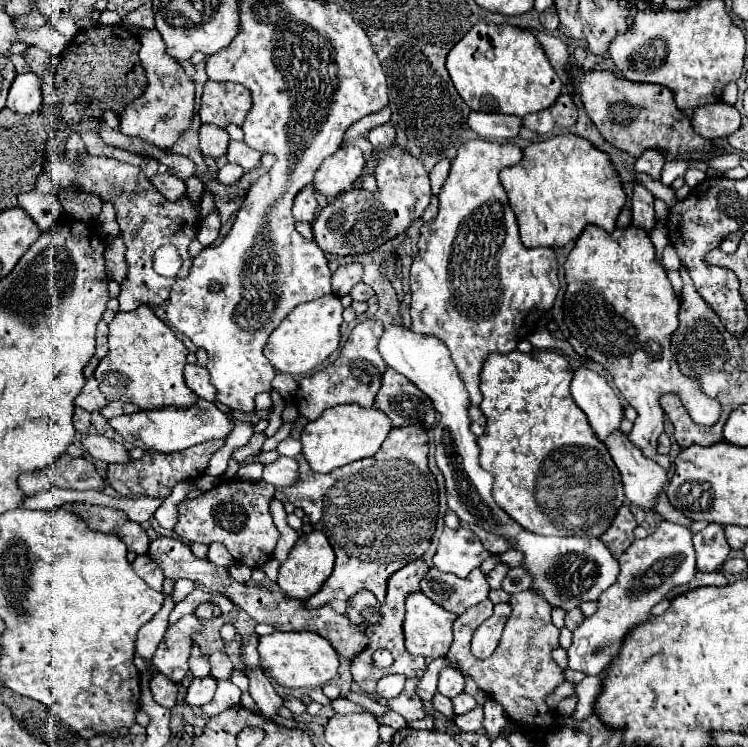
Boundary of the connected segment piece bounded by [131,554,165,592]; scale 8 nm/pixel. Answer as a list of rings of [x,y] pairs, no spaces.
[[[141,554],[133,560],[133,570],[147,582],[147,586],[151,586],[153,590],[161,592],[165,574],[159,570],[159,566],[155,566],[155,562],[151,562],[151,558],[147,558],[147,554]]]

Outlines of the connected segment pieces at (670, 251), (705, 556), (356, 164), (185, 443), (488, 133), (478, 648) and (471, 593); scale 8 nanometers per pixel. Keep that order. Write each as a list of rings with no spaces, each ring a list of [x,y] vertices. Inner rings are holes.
[[[667,244],[665,250],[663,250],[663,266],[665,266],[667,270],[679,270],[679,268],[681,268],[681,260],[679,260],[679,256],[675,254],[675,248],[673,248],[671,244]]]
[[[709,524],[705,530],[693,536],[697,568],[701,572],[715,572],[727,560],[731,548],[727,546],[727,536],[723,534],[723,526]]]
[[[343,144],[319,170],[315,172],[313,186],[317,192],[327,196],[329,200],[353,188],[355,180],[361,176],[365,166],[365,158],[357,146]]]
[[[201,398],[195,406],[191,406],[187,410],[159,408],[159,410],[141,410],[141,412],[127,414],[127,416],[115,416],[109,420],[109,426],[125,442],[129,442],[145,452],[179,452],[179,450],[187,450],[187,448],[207,442],[207,440],[215,440],[215,438],[225,440],[227,434],[231,432],[231,422],[229,422],[227,414],[217,410],[215,402],[207,402]]]
[[[471,112],[469,114],[469,126],[487,140],[513,140],[519,136],[523,128],[523,118],[519,116],[507,116],[507,114],[483,114],[483,112]]]
[[[495,604],[493,616],[487,618],[473,634],[471,640],[471,652],[475,658],[489,658],[493,654],[493,650],[499,644],[501,638],[501,630],[507,622],[507,618],[511,616],[511,606],[509,604]]]
[[[431,568],[421,580],[421,592],[429,596],[435,604],[461,616],[467,608],[487,598],[489,586],[487,576],[481,572],[481,568],[471,570],[465,580],[457,578],[455,574],[445,574],[437,568]]]

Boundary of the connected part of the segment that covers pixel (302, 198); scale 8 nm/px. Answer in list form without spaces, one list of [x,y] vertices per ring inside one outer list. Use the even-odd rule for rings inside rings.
[[[309,184],[295,198],[295,204],[293,204],[293,218],[295,218],[295,222],[313,222],[315,208],[317,208],[317,200],[313,196],[313,186]]]

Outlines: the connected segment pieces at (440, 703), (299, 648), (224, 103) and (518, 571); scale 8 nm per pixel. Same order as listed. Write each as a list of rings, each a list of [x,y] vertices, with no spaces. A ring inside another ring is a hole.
[[[435,692],[435,696],[433,696],[433,706],[435,706],[435,710],[439,710],[439,712],[445,714],[445,716],[455,716],[455,714],[453,714],[453,708],[451,708],[451,700],[445,698],[445,696],[439,694],[439,692]]]
[[[275,630],[269,636],[261,636],[259,658],[261,658],[263,670],[281,686],[289,686],[289,688],[323,686],[337,674],[337,668],[339,668],[339,658],[335,654],[335,648],[319,634],[311,634],[309,631]]]
[[[211,80],[205,84],[199,108],[201,124],[215,124],[221,128],[227,128],[229,124],[243,126],[249,110],[251,94],[245,86]]]
[[[509,568],[505,580],[503,580],[503,590],[509,594],[521,592],[531,588],[531,574],[523,568]]]

